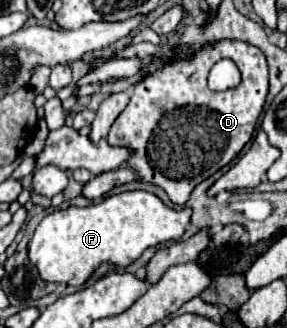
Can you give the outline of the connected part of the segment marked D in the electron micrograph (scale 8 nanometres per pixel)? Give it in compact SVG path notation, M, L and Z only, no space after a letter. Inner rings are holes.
M219 40L215 44L199 48L189 58L177 58L171 64L165 64L163 68L159 68L153 74L147 74L139 84L135 84L133 96L127 108L119 114L119 118L111 126L107 140L111 146L127 146L135 150L127 166L131 166L137 172L139 180L161 186L171 198L171 202L183 206L197 184L201 184L205 178L209 178L225 164L229 164L251 140L257 116L265 104L267 88L269 88L269 66L263 52L241 40ZM221 58L229 58L237 64L237 68L241 70L241 84L225 92L213 92L207 86L207 74L211 66Z

